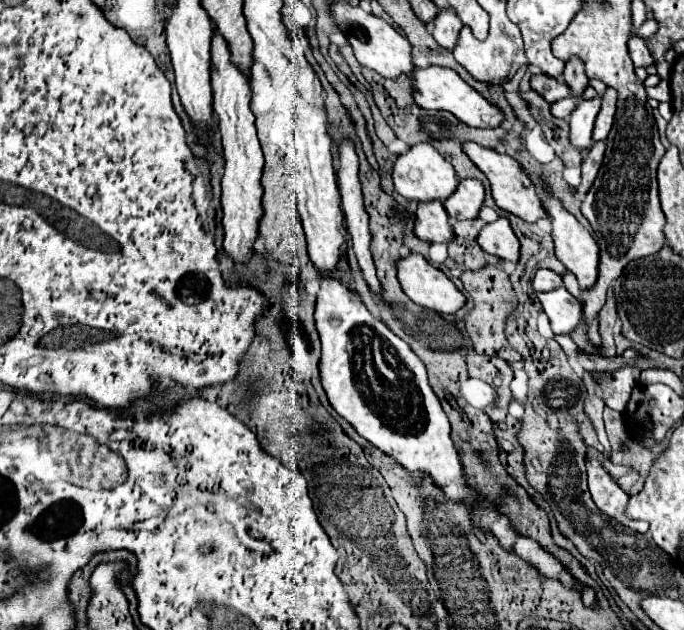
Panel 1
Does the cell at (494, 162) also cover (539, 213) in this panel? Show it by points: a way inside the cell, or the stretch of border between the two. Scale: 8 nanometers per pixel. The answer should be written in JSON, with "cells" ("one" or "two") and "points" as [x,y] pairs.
{"cells":"one","points":[[509,192]]}

